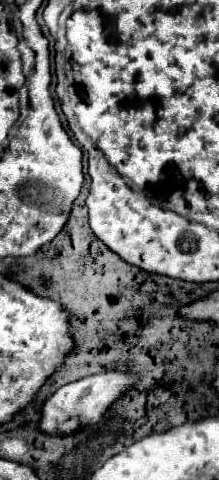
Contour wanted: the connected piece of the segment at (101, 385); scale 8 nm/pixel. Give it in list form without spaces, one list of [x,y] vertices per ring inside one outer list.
[[[102,372],[94,376],[80,378],[76,382],[70,382],[56,390],[42,406],[38,428],[46,434],[74,434],[76,430],[84,426],[94,426],[100,422],[102,414],[108,410],[108,406],[118,400],[122,394],[126,394],[132,384],[136,382],[134,376],[128,376],[124,372]]]

